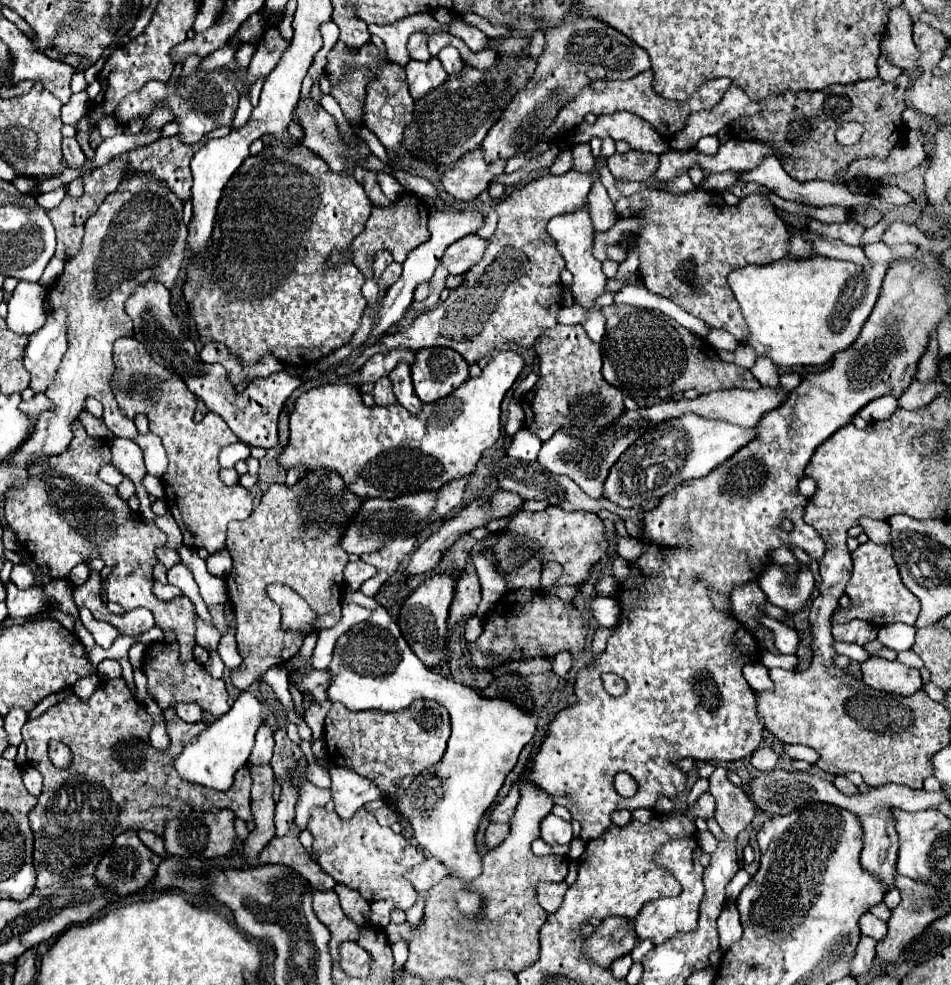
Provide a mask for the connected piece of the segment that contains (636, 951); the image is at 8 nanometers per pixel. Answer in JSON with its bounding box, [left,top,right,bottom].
[631,940,653,962]

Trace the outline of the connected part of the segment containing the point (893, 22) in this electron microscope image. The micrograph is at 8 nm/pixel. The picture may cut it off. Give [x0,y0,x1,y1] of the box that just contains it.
[881,6,919,72]

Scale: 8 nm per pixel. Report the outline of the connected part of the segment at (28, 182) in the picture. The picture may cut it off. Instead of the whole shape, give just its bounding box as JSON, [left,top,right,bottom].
[13,176,37,194]

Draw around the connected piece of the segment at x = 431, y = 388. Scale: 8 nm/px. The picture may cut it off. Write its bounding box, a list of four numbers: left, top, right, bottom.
[411,348,469,402]

